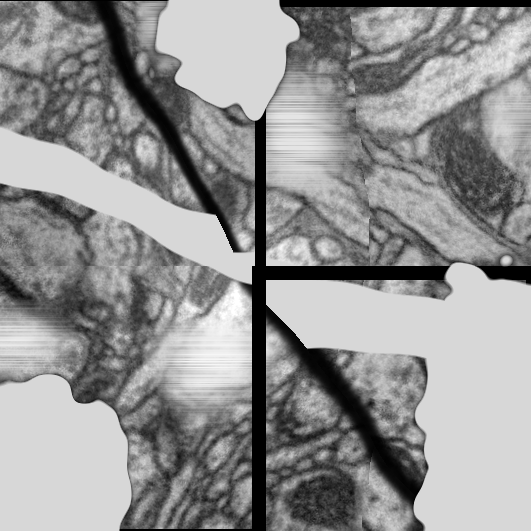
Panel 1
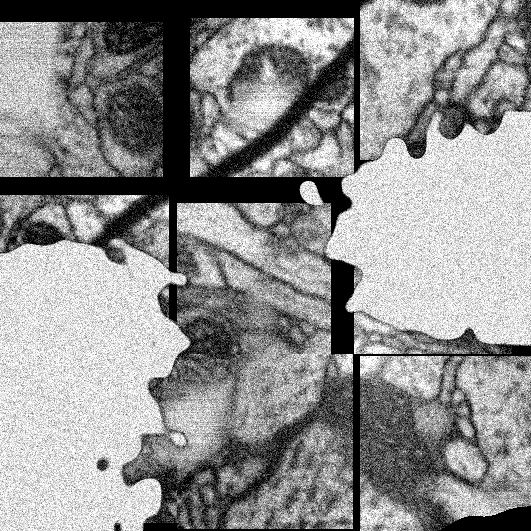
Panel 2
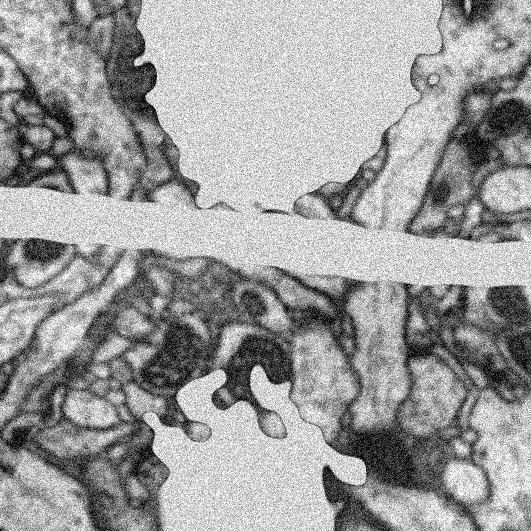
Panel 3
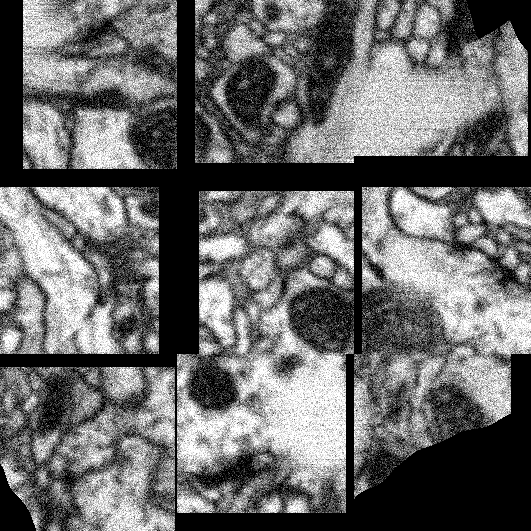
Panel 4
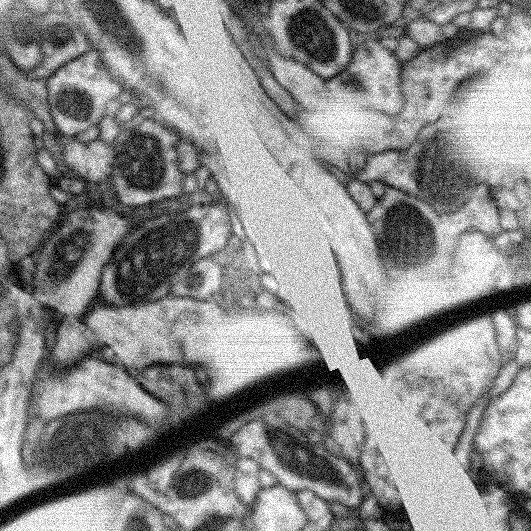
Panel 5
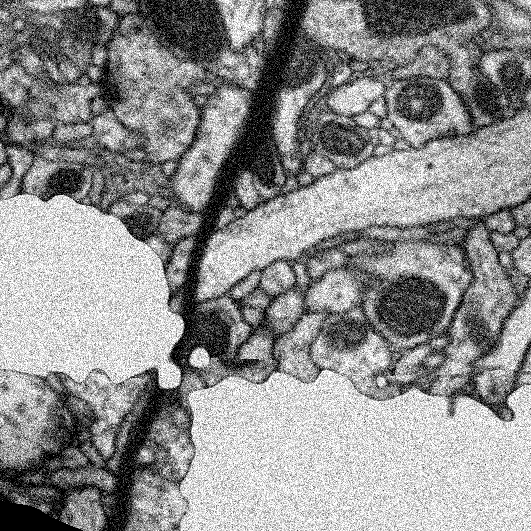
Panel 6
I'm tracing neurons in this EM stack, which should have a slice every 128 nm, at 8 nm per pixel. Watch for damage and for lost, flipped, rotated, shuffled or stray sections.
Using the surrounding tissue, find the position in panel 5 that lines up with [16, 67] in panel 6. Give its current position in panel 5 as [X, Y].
[161, 504]

